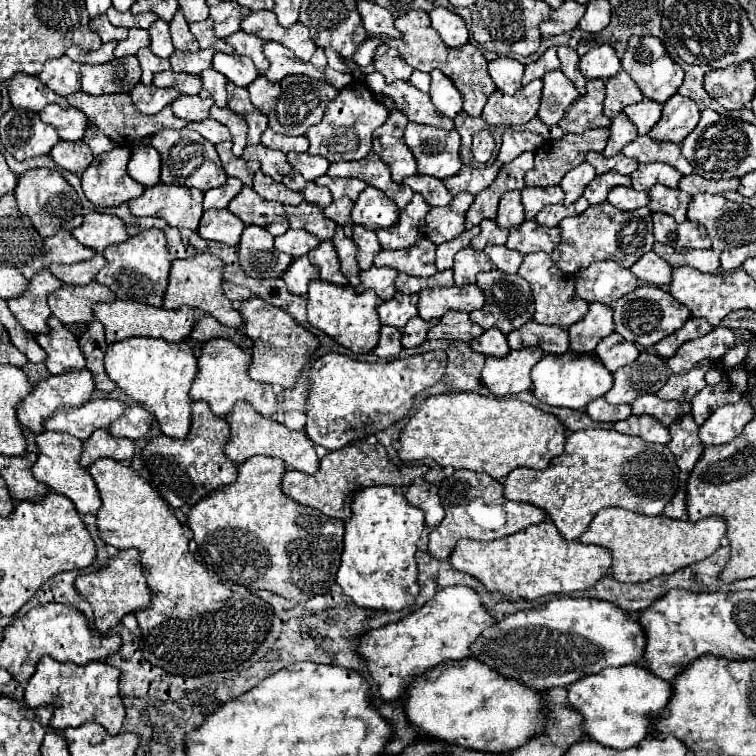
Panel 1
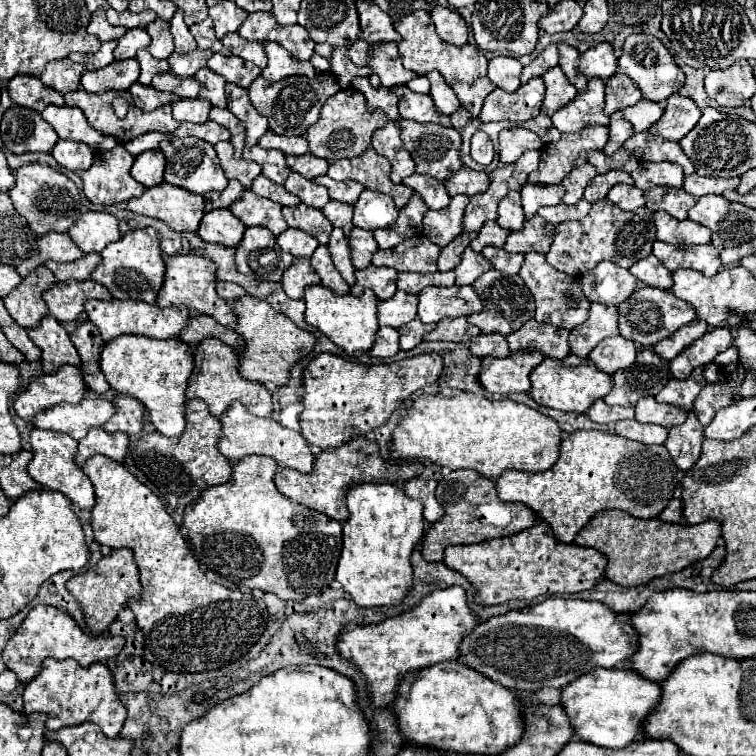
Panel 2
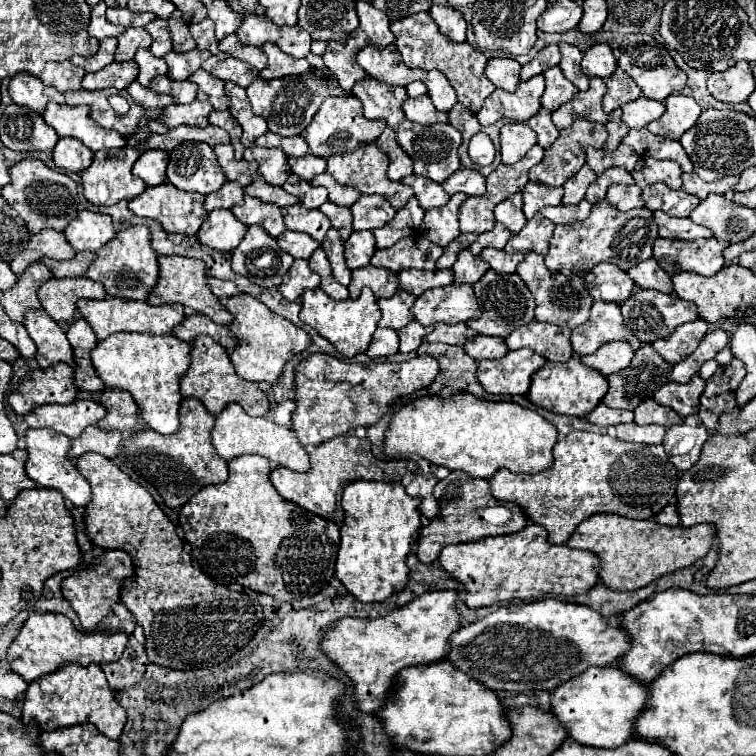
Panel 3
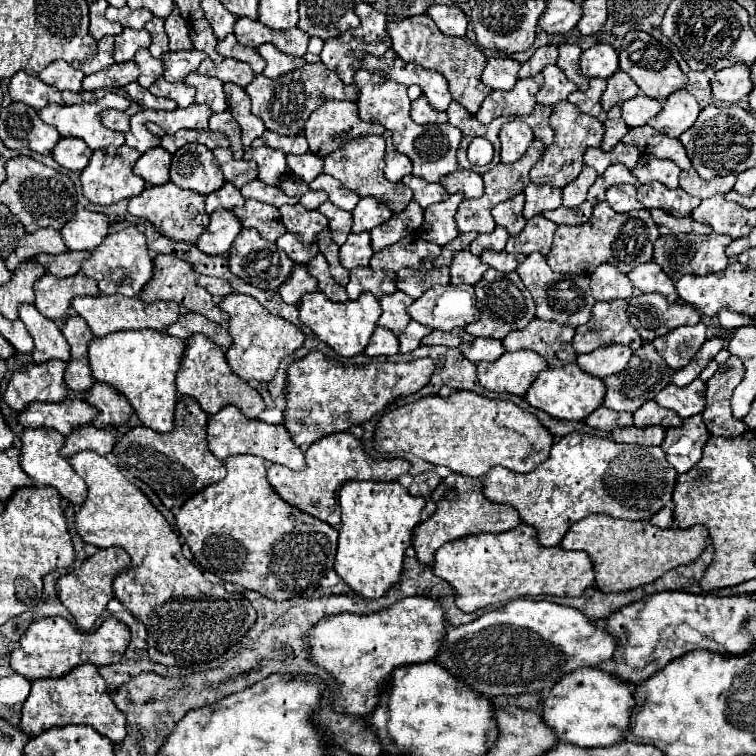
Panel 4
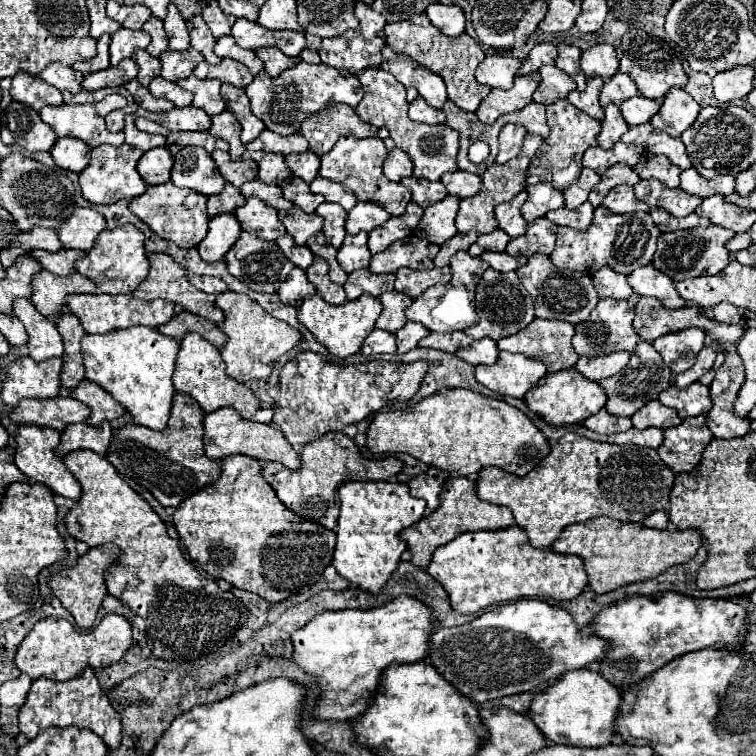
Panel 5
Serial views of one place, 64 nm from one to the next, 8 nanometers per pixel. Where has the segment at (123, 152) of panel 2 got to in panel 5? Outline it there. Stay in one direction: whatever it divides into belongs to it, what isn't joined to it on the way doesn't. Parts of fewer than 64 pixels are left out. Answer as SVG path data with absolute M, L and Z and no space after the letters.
M102 144L92 150L90 164L80 172L80 188L82 196L92 204L112 204L118 200L132 200L146 192L146 184L136 172L136 162L140 160L144 152L136 146L122 144L122 146L110 146Z

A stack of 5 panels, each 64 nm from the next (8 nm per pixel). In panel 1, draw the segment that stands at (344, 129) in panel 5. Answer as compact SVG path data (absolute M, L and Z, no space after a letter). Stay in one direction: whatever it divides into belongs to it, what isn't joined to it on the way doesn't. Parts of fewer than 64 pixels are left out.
M352 82L338 92L338 96L326 106L326 114L320 124L310 126L306 138L310 140L310 154L322 156L328 162L362 160L372 150L372 132L388 118L388 110L374 100L374 94L366 82Z

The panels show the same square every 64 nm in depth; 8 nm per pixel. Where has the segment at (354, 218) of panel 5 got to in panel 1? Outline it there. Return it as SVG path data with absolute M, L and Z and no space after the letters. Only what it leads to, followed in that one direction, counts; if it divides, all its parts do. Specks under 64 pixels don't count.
M366 188L352 208L352 222L370 230L390 228L398 222L398 206L378 188Z

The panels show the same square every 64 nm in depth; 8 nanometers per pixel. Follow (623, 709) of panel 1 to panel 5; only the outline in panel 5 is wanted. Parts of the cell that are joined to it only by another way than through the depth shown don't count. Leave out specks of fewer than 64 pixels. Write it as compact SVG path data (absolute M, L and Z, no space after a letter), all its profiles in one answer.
M574 670L564 672L552 686L536 694L528 708L528 718L536 724L542 736L552 744L564 746L604 746L614 738L614 718L618 714L620 692L608 684L598 672Z

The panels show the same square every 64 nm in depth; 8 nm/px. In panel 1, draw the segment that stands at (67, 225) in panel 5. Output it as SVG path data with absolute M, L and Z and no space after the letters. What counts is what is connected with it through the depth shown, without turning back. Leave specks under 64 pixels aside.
M90 212L84 216L84 222L70 232L82 246L102 252L106 246L128 240L124 222L112 214Z

